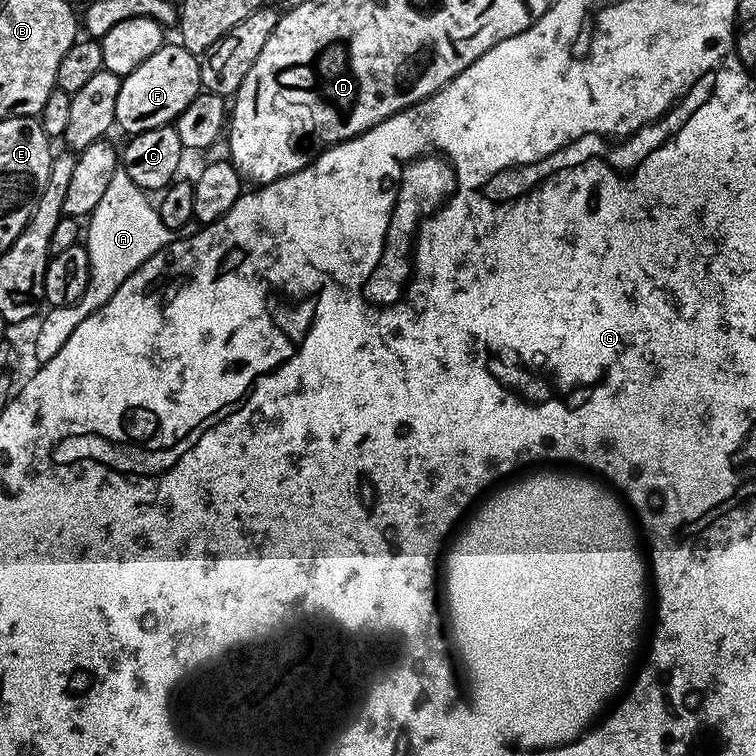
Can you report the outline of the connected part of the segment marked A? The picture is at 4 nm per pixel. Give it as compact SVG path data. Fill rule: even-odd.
M117 170L114 178L110 178L110 186L106 186L106 194L94 206L91 216L86 220L86 247L90 258L90 282L86 294L78 298L70 306L61 308L49 307L44 317L41 315L40 329L36 332L36 356L37 361L43 362L54 358L70 334L94 310L106 306L110 298L114 298L114 290L134 274L134 270L141 268L151 256L162 251L167 244L174 239L173 229L167 228L158 214L156 204L148 201L149 193L139 188L123 170ZM88 236L88 240L87 240Z

